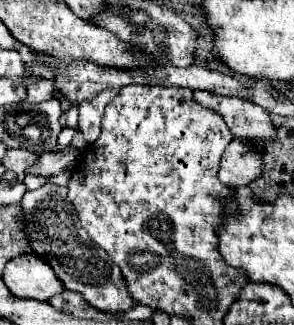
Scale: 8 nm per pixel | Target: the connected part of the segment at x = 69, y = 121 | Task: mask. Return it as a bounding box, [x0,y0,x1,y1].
[60,105,78,127]

